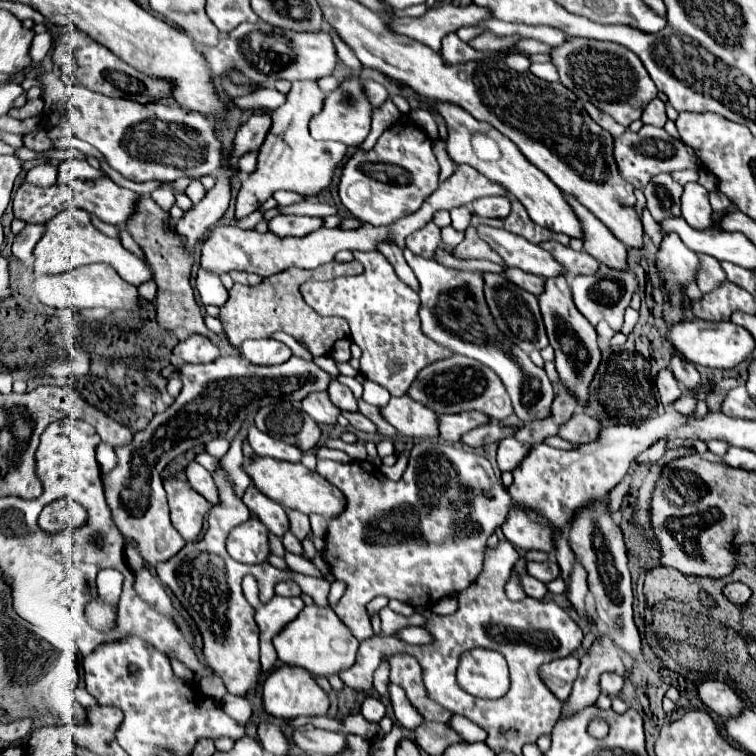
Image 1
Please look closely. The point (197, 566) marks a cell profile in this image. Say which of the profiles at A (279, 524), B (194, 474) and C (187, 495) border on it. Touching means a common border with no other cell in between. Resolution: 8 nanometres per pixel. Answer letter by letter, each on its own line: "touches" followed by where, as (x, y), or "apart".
A: touches (246, 506)
B: touches (217, 489)
C: touches (203, 529)

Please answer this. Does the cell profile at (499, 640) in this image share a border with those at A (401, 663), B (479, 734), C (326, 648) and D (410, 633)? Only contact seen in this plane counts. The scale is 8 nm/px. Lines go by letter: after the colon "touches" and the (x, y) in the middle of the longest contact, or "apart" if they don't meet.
A: touches (422, 680)
B: touches (474, 723)
C: touches (355, 659)
D: touches (413, 643)

